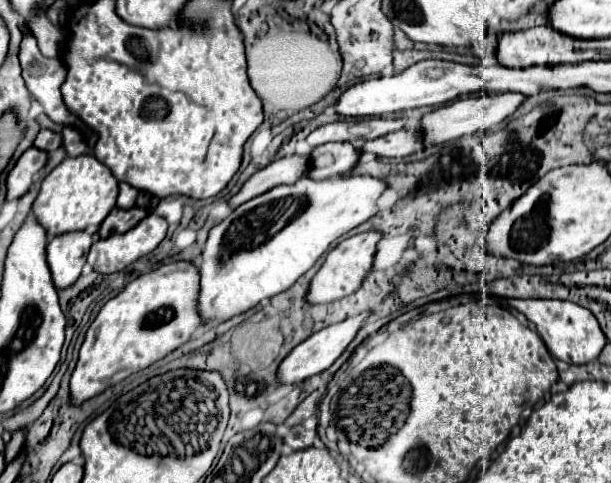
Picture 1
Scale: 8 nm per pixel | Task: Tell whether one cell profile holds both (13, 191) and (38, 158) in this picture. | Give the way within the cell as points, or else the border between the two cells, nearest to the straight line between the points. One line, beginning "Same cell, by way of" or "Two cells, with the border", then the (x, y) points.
Same cell, by way of (26, 173)

